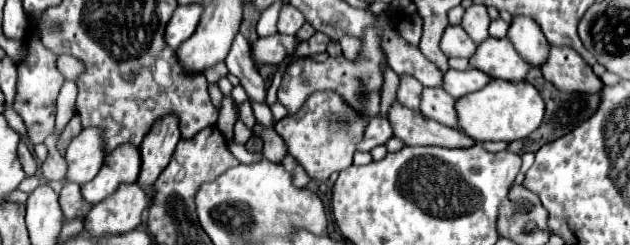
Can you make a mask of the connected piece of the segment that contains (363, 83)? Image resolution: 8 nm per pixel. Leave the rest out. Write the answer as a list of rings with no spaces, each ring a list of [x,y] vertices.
[[[369,27],[365,31],[365,39],[361,43],[363,49],[357,61],[349,61],[345,57],[329,57],[325,63],[317,63],[311,59],[293,63],[283,75],[277,99],[289,109],[289,113],[295,113],[313,91],[333,89],[361,115],[365,117],[377,115],[379,113],[379,91],[383,85],[383,65],[387,65],[381,45],[379,45],[379,33],[381,33],[379,27]]]

